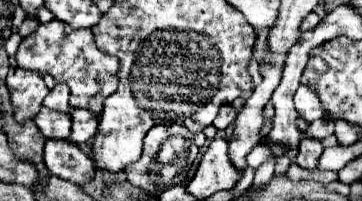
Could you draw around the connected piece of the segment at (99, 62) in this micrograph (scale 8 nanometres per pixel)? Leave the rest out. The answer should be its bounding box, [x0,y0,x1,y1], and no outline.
[16,20,120,118]

